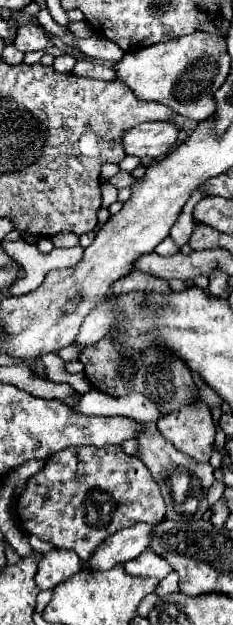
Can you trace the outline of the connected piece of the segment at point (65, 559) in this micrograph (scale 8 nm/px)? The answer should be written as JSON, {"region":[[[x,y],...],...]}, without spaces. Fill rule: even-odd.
{"region":[[[56,549],[48,555],[42,555],[38,573],[36,573],[36,585],[40,591],[54,589],[58,583],[62,583],[66,577],[72,577],[76,571],[80,571],[82,563],[74,551],[62,551]]]}

